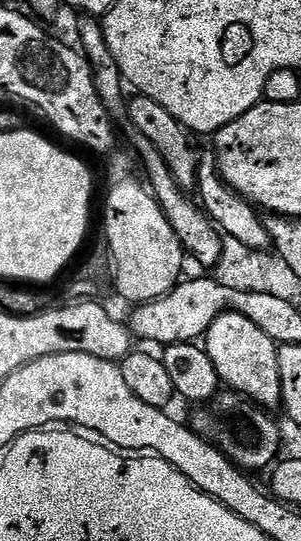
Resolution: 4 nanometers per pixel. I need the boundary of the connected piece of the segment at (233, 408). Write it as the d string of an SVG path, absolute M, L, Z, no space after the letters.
M223 391L206 403L189 420L189 427L203 441L208 441L244 471L263 469L276 464L280 456L279 448L283 445L283 437L279 434L279 425L268 410L258 406L254 401L239 396L234 391Z

